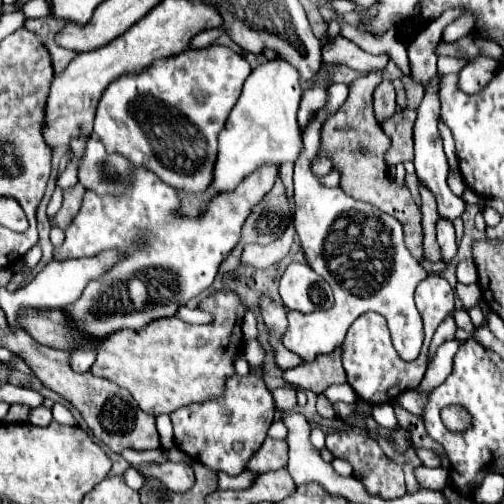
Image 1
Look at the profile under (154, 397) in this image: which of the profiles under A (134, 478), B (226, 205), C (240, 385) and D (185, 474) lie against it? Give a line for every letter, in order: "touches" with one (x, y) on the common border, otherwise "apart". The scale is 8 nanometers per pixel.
A: apart
B: touches (164, 317)
C: touches (208, 399)
D: apart

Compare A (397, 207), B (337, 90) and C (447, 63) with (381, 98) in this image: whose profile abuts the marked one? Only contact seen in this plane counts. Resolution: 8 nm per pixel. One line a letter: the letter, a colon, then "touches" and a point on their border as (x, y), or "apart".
A: touches (372, 105)
B: apart
C: apart

